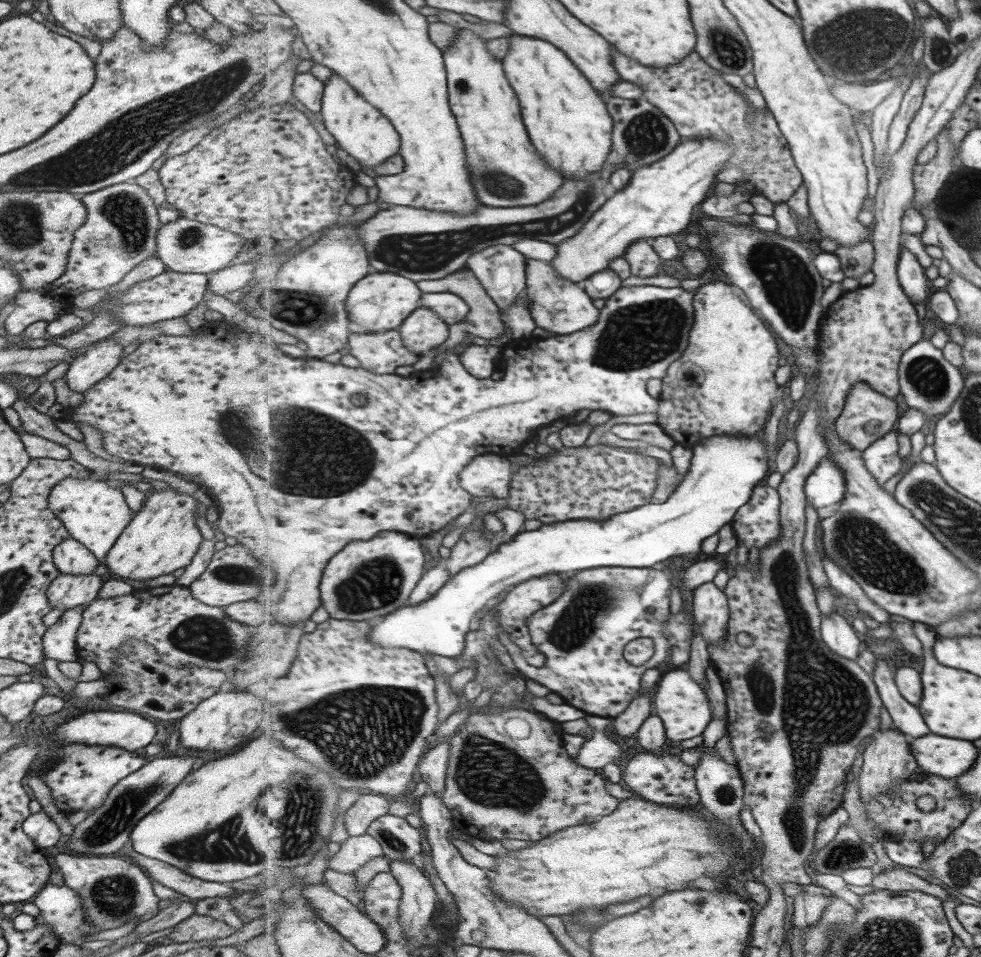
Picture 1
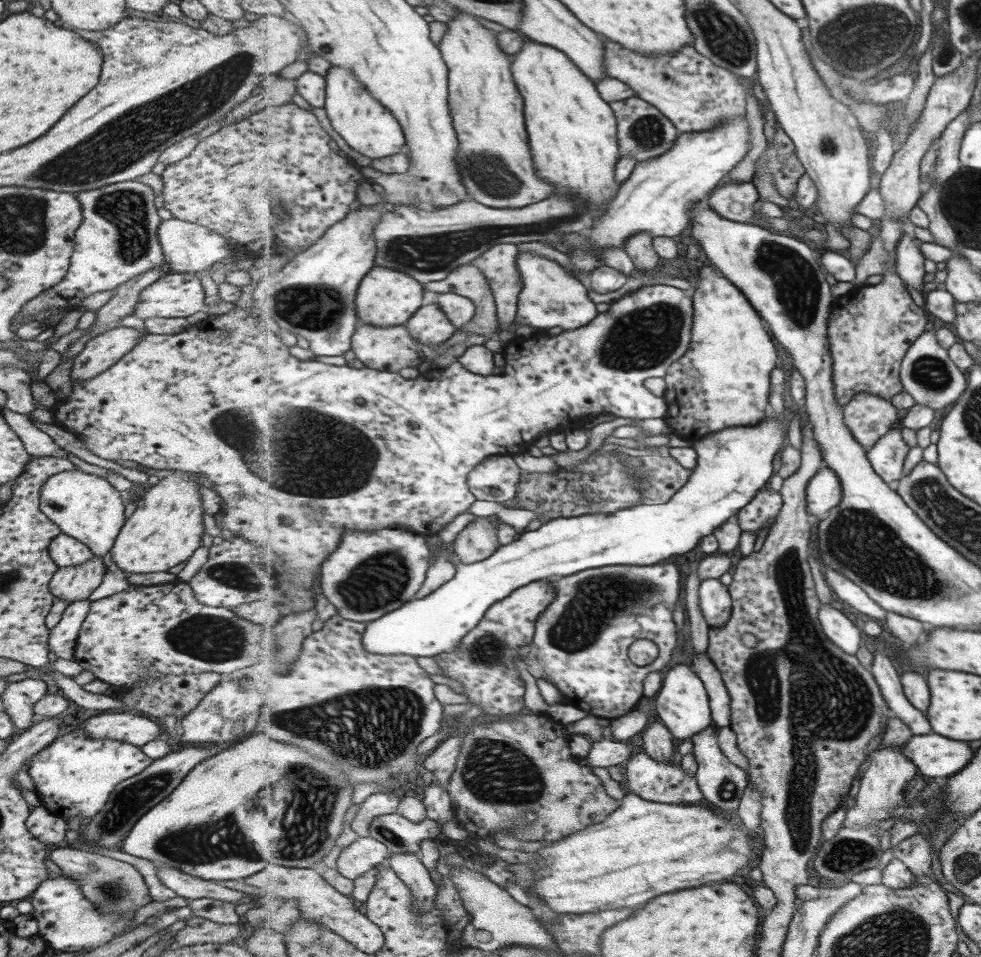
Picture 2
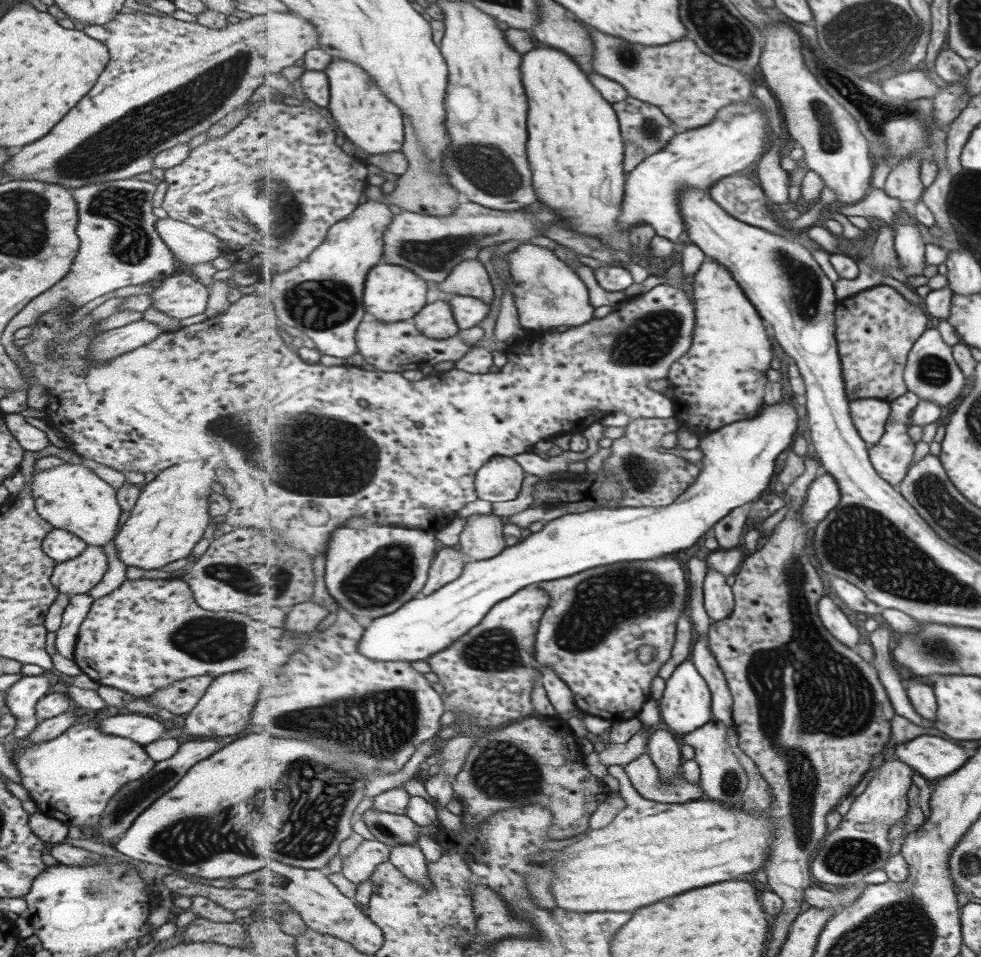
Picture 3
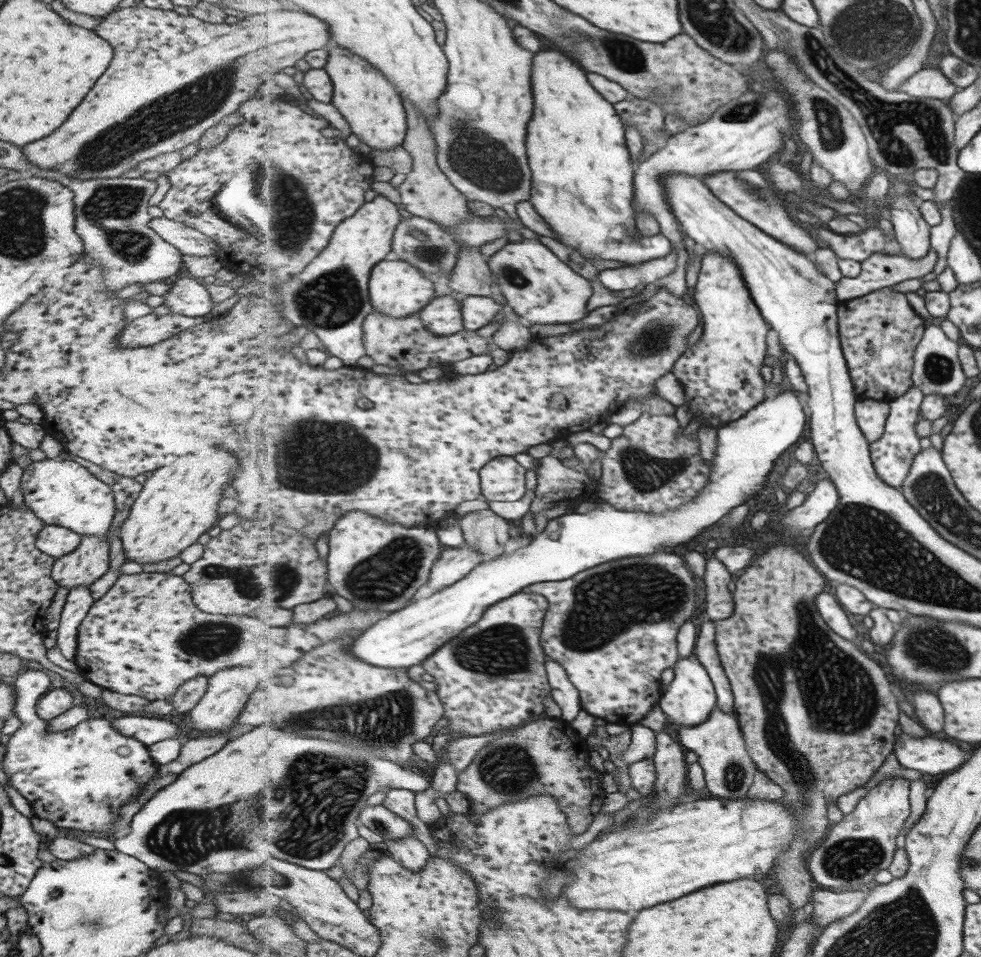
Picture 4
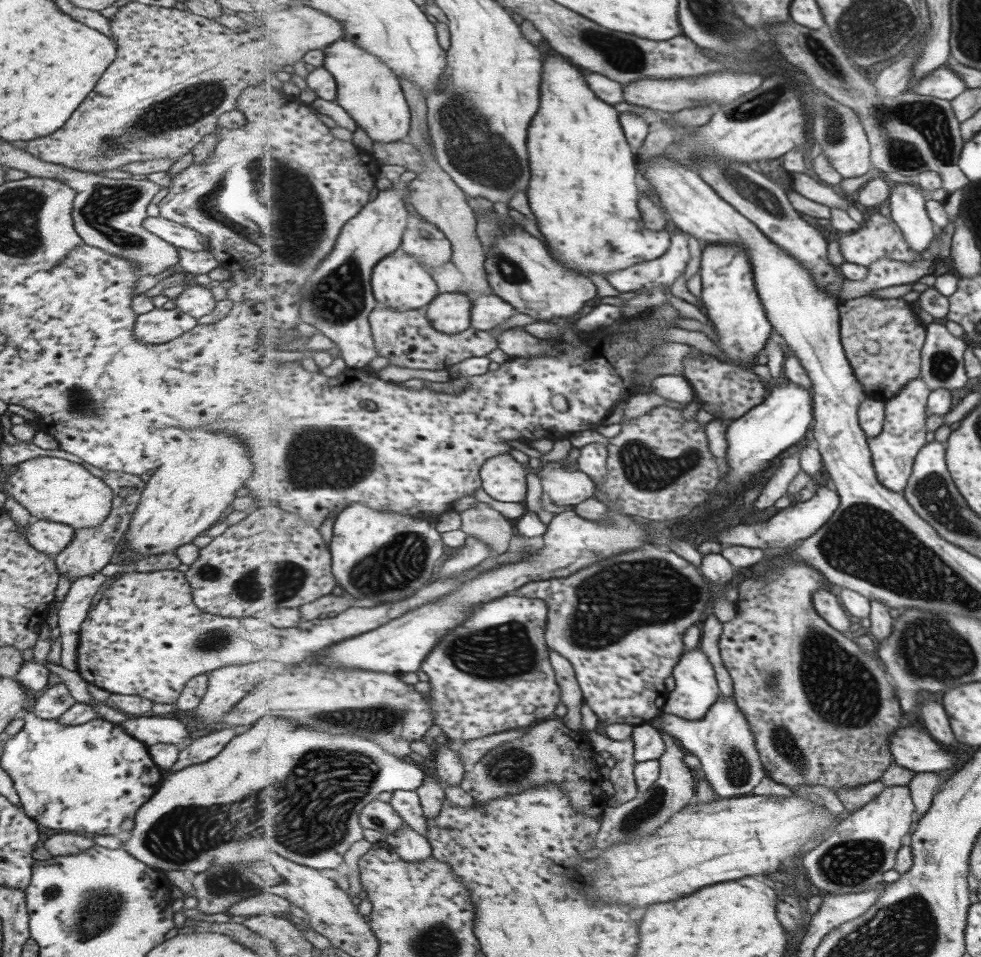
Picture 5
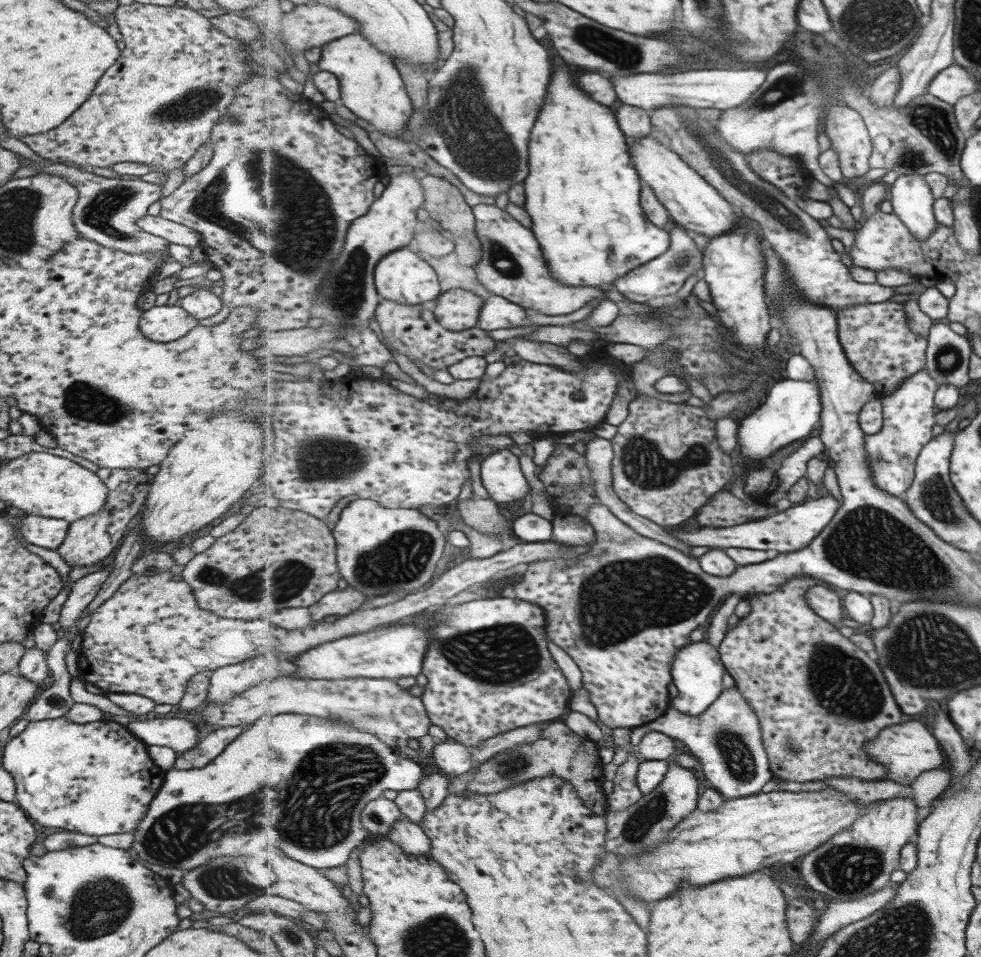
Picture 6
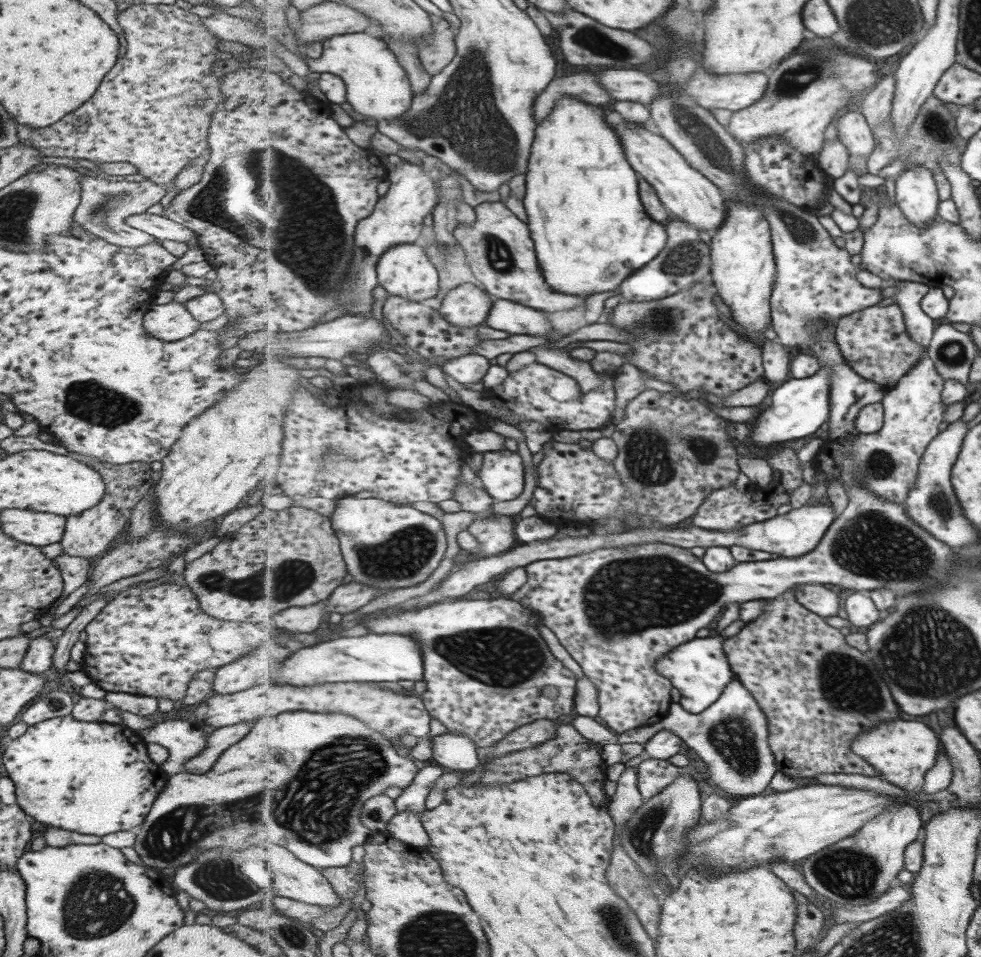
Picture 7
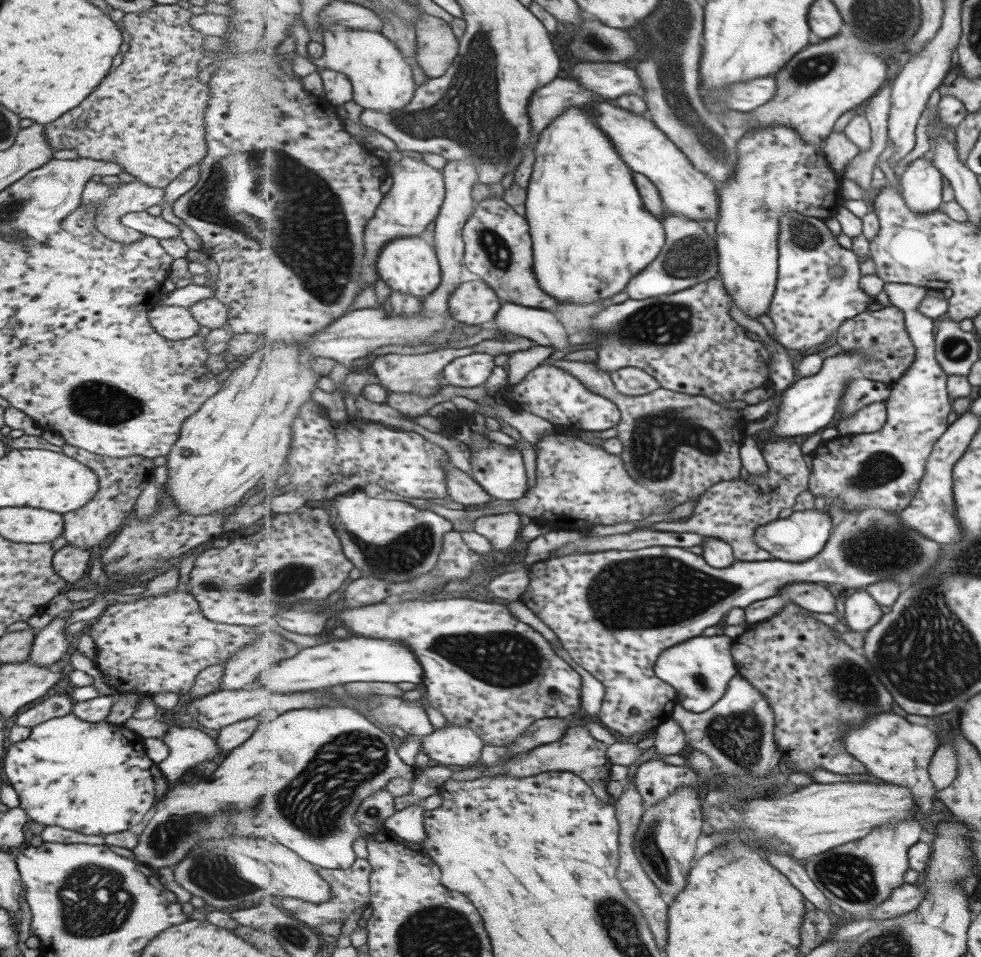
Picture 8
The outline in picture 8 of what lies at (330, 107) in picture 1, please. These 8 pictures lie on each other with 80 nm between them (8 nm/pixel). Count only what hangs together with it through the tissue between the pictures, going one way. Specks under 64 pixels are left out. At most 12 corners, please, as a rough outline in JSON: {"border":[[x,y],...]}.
{"border":[[324,30],[319,72],[354,84],[361,107],[405,108],[418,86],[381,31]]}

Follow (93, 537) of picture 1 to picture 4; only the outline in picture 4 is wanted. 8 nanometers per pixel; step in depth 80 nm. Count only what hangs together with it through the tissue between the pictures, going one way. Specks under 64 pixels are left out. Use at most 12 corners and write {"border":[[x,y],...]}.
{"border":[[62,458],[31,461],[22,504],[44,524],[105,537],[111,487]]}

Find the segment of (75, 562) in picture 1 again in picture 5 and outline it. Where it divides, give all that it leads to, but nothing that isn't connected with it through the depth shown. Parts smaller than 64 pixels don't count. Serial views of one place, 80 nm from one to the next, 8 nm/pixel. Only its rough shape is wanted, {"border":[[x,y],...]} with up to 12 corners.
{"border":[[31,519],[26,541],[54,556],[74,530],[63,523]]}

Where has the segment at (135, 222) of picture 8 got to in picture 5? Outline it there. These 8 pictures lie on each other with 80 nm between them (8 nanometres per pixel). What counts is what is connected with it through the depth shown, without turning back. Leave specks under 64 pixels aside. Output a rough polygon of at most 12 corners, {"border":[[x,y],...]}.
{"border":[[159,215],[141,226],[175,248],[209,250],[207,236]]}

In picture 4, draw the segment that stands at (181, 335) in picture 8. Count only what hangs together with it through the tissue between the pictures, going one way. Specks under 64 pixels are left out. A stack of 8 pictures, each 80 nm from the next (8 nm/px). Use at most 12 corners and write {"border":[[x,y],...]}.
{"border":[[171,313],[129,320],[120,347],[147,347],[203,321]]}

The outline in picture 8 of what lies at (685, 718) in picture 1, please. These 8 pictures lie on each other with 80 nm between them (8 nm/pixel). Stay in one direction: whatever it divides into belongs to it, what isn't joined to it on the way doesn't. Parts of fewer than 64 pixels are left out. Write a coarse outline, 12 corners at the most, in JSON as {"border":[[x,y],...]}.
{"border":[[725,634],[662,652],[661,680],[681,706],[707,712],[739,666]]}

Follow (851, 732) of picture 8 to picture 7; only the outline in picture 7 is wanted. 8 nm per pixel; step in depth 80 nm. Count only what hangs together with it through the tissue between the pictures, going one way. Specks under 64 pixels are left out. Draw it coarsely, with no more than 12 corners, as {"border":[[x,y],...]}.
{"border":[[923,722],[863,732],[855,752],[882,779],[923,793],[939,740]]}

